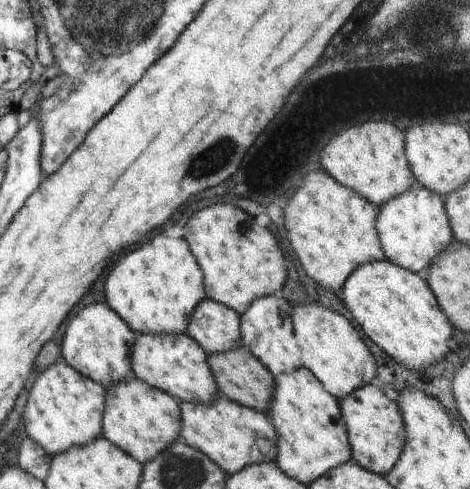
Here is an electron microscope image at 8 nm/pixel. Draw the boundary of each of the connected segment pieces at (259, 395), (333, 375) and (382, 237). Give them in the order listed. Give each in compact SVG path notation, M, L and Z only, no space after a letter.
M242 342L230 351L208 355L206 363L215 379L217 390L229 400L256 411L269 412L274 393L274 377Z
M318 302L298 304L291 308L294 337L298 342L300 366L310 370L310 373L322 384L322 387L336 400L340 400L359 387L368 385L377 376L377 365L374 356L368 351L366 344L360 339L358 332L350 322L337 312L323 308Z
M419 184L378 207L375 228L385 258L416 274L422 274L454 240L442 198Z

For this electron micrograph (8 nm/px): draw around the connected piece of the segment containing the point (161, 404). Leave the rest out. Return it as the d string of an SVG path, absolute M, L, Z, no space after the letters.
M132 372L124 381L118 381L105 388L101 425L103 437L138 463L144 464L154 459L171 443L180 440L179 404L179 400L140 381Z

